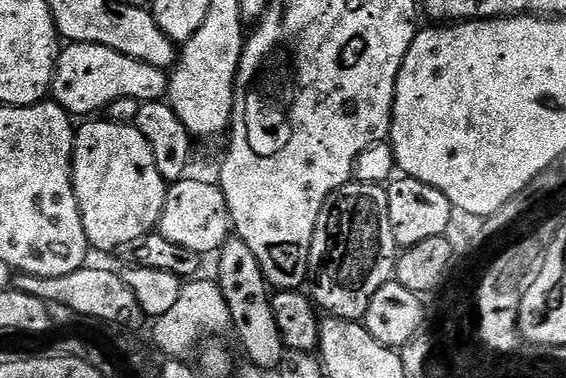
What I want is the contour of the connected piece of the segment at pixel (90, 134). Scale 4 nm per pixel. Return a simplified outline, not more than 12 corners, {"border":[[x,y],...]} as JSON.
{"border":[[80,123],[71,177],[87,243],[156,231],[169,185],[134,124]]}

